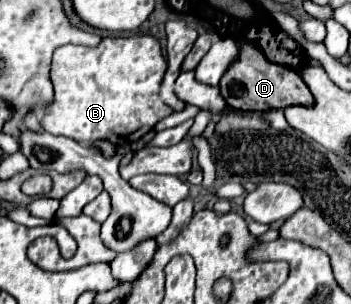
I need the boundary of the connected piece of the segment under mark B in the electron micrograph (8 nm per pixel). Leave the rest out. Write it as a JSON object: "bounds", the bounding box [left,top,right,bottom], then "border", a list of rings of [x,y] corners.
{"bounds":[41,34,173,146],"border":[[[137,34],[129,38],[103,38],[99,46],[61,46],[53,52],[51,62],[51,82],[53,82],[53,100],[43,112],[41,126],[49,134],[67,136],[83,144],[93,144],[95,140],[109,140],[115,146],[129,146],[137,142],[147,132],[155,128],[159,120],[173,114],[173,110],[161,102],[159,86],[163,82],[167,70],[167,62],[161,54],[159,40],[151,34]]]}

